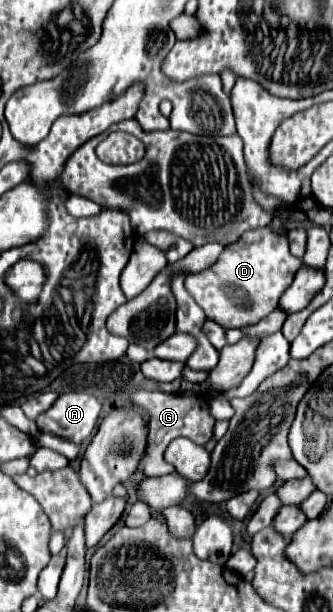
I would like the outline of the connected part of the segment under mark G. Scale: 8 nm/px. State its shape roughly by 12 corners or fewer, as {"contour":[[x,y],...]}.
{"contour":[[138,390],[130,404],[148,420],[144,476],[174,468],[174,438],[206,444],[216,420],[204,396]]}

